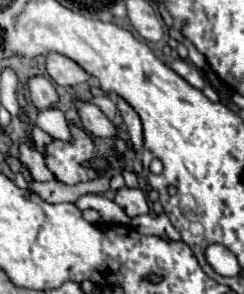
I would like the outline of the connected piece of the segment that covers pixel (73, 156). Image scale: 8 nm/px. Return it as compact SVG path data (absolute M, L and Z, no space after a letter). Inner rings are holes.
M71 127L71 133L75 137L73 143L55 139L45 155L47 167L59 181L67 185L95 179L95 171L89 163L93 159L93 141L77 127Z

